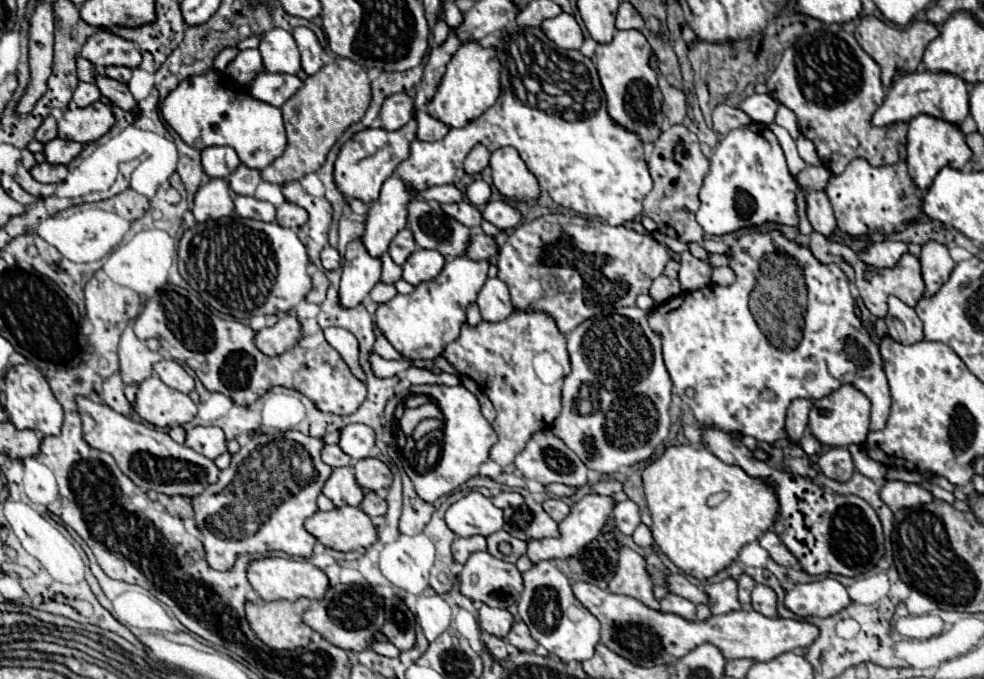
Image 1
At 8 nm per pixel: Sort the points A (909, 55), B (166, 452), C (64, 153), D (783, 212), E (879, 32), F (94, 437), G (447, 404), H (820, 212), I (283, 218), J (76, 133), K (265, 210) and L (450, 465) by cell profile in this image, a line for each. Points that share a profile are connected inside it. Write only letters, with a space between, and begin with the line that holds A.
A E
B F
C
D
G L
H
I
J
K

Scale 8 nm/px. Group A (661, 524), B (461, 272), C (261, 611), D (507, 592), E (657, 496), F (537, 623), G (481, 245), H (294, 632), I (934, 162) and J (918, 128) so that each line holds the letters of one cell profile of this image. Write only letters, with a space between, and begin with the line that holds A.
A E
B
C H
D
F
G
I J

